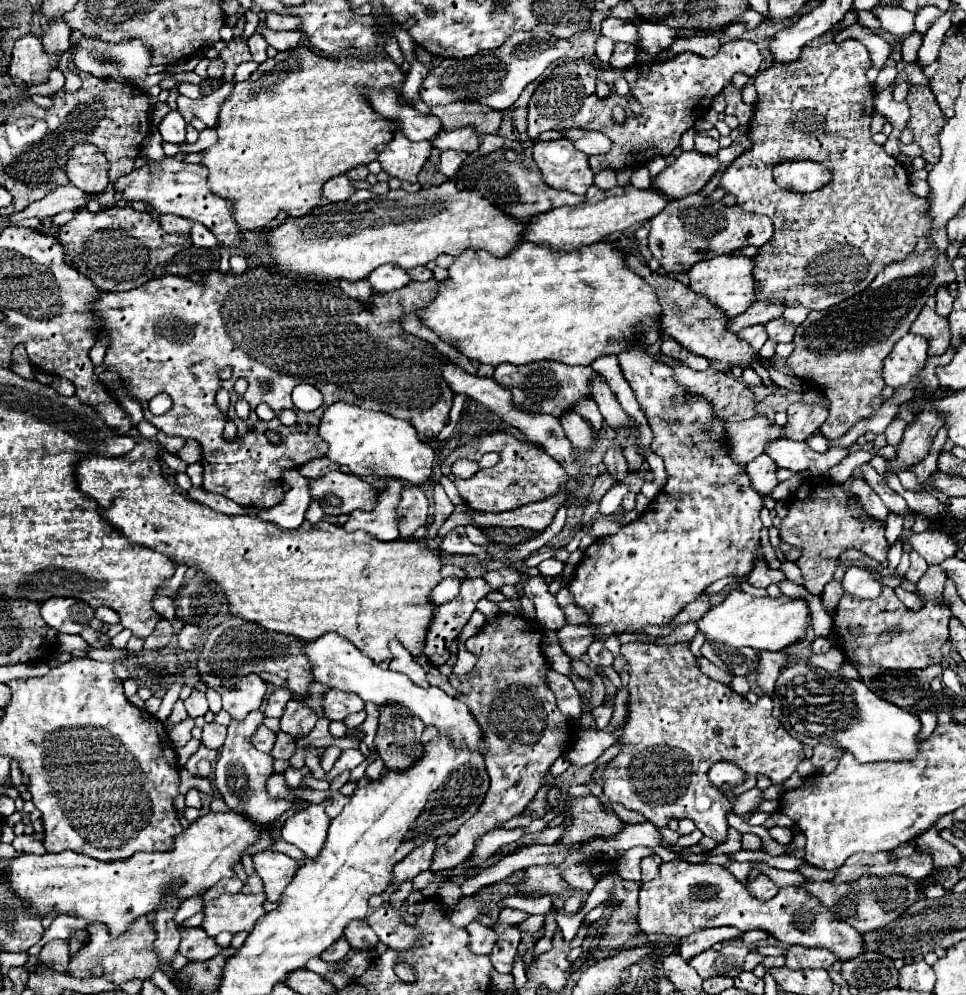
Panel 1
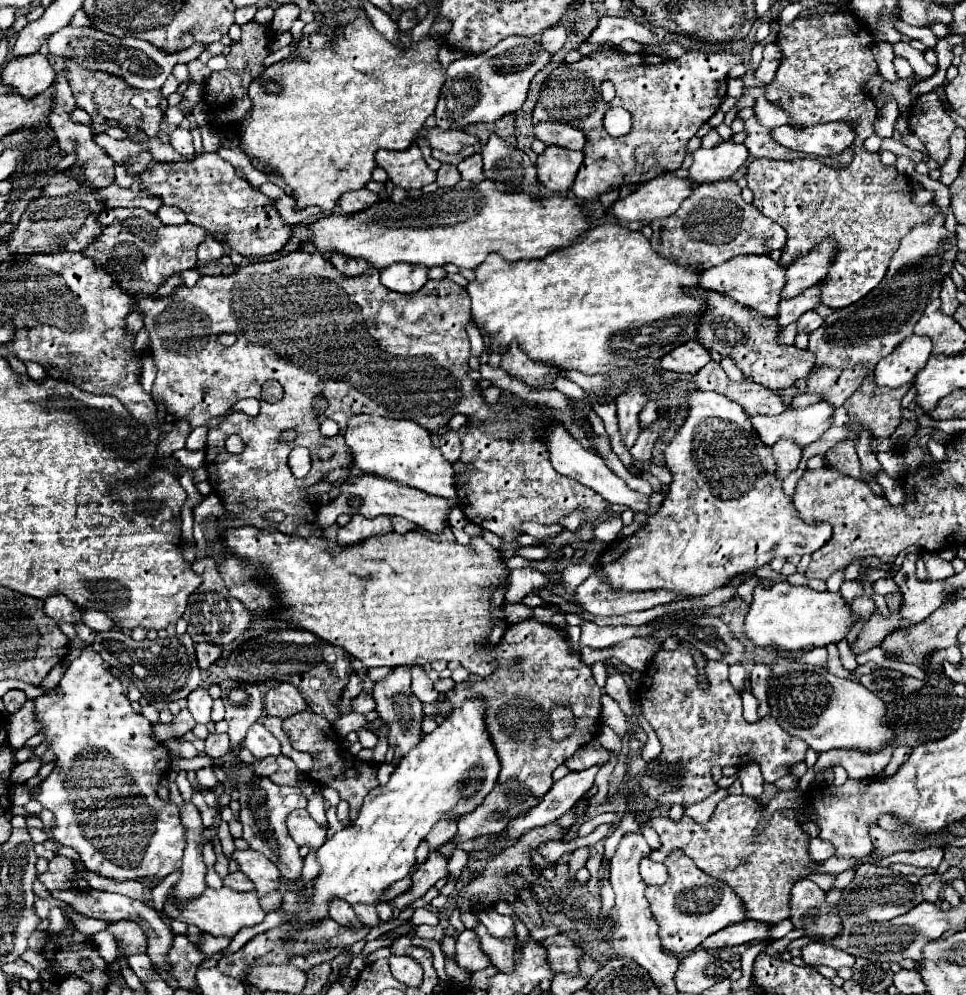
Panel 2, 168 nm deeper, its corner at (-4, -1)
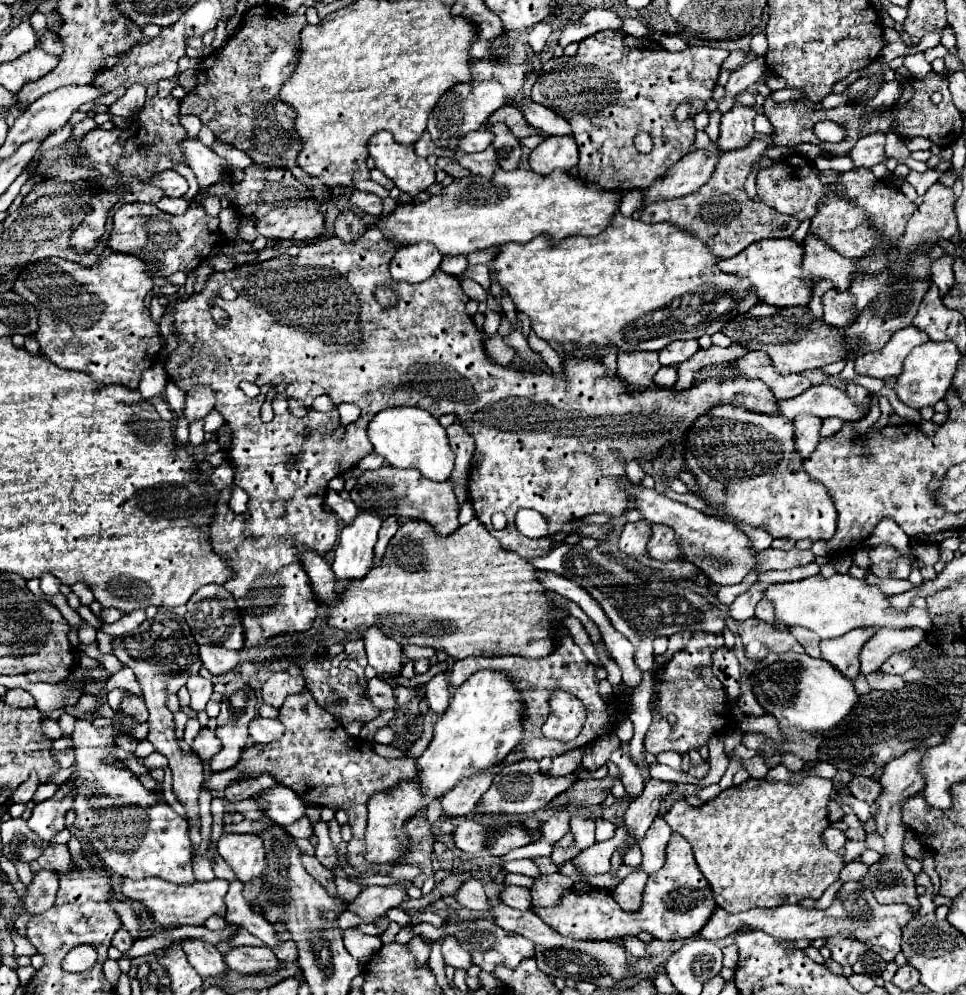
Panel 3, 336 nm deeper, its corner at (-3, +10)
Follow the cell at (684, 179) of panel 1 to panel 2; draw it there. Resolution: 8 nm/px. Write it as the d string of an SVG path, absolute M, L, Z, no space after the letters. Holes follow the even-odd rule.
M723 141L713 149L693 151L693 165L689 167L687 179L695 185L717 183L717 179L729 179L749 157L745 145Z

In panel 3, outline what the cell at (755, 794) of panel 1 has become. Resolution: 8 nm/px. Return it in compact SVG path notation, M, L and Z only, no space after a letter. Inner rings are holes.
M818 760L804 766L804 776L798 782L770 782L770 780L748 780L740 786L732 786L720 792L718 798L702 804L700 808L690 808L686 800L674 802L672 810L666 814L666 822L674 832L684 836L692 846L694 860L708 880L714 900L726 912L744 912L748 908L776 908L782 904L798 904L804 898L820 898L822 892L838 880L844 868L844 858L828 850L822 840L828 822L828 800L832 792L832 782L820 776L808 774Z

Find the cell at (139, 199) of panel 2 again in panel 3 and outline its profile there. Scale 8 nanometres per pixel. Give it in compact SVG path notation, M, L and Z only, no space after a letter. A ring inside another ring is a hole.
M166 170L166 172L156 174L150 180L150 184L162 188L166 196L184 196L184 192L188 190L188 180L174 170Z

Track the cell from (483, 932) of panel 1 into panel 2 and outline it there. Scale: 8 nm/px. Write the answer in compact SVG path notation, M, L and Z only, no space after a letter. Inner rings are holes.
M465 929L457 937L457 965L469 973L485 969L489 965L489 957L481 949L477 933L471 929Z

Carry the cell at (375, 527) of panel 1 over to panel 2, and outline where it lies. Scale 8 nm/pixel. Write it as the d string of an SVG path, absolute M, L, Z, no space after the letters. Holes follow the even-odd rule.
M353 515L353 519L349 521L347 527L341 527L337 533L337 543L339 545L349 545L349 543L357 543L365 537L363 533L365 529L365 517L363 515Z

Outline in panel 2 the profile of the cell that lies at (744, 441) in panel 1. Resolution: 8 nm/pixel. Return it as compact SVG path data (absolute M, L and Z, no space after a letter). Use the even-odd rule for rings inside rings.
M819 401L805 409L787 409L775 417L757 415L753 417L753 427L767 447L773 447L781 439L793 439L805 447L831 427L831 415L833 409L825 401Z

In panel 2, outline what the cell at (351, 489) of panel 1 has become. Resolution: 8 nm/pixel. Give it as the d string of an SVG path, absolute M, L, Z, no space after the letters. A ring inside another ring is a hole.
M375 475L349 477L345 483L339 485L339 489L341 489L339 497L335 497L331 503L323 505L317 511L317 527L319 529L327 529L329 525L333 525L341 513L349 513L349 515L361 513L369 519L375 519L379 515L389 515L389 517L397 515L397 517L403 517L403 519L427 529L429 533L441 533L441 529L445 527L447 517L449 517L449 507L457 505L455 499L427 495L419 489L413 489L413 487L407 487L407 485L401 485L401 483L383 479L383 477L375 477Z

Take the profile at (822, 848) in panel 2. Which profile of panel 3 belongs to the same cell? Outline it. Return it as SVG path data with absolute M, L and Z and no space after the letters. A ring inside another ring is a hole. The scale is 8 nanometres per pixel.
M828 828L826 832L824 832L824 842L826 842L826 846L830 848L830 850L840 850L844 844L846 844L846 836L844 836L844 832L842 830L838 830L838 828Z

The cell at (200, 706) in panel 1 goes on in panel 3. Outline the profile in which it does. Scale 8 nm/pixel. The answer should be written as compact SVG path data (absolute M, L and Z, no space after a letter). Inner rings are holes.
M196 674L196 676L190 676L190 678L188 678L186 688L188 688L190 698L192 698L190 706L192 706L196 712L204 710L206 702L210 700L210 694L212 694L212 682L206 680L206 678L202 678L200 674Z

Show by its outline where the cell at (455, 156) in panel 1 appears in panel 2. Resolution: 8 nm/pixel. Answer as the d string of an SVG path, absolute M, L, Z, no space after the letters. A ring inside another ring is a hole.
M479 153L463 159L463 161L457 165L457 169L459 169L459 173L461 173L461 179L467 179L467 181L473 181L473 183L483 181L485 177L483 177L481 165L483 165L483 163L481 163L481 155L479 155Z

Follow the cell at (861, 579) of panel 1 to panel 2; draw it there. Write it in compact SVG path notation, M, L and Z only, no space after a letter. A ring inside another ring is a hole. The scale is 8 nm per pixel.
M891 577L875 581L871 587L873 587L873 591L875 591L875 593L879 593L879 595L889 595L889 593L895 593L895 591L899 591L899 587L895 585L895 581L893 581Z

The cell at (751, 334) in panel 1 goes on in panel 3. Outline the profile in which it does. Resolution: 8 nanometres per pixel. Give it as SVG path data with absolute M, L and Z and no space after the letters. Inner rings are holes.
M812 232L804 238L804 250L804 274L820 280L832 280L838 292L846 292L850 288L852 272L856 272L856 260L840 256Z

